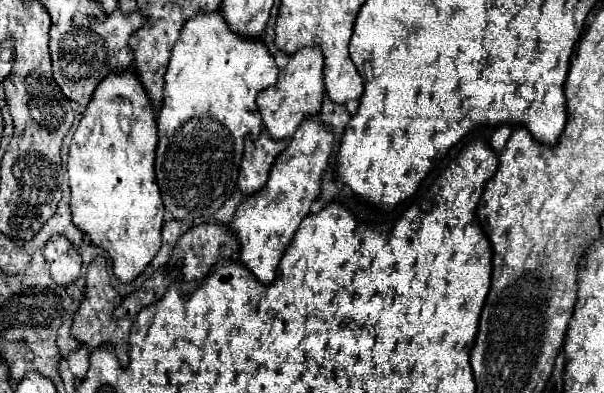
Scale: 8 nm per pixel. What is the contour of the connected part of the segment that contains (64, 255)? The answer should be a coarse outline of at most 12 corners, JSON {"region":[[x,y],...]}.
{"region":[[55,234],[43,254],[59,286],[77,280],[79,252]]}

